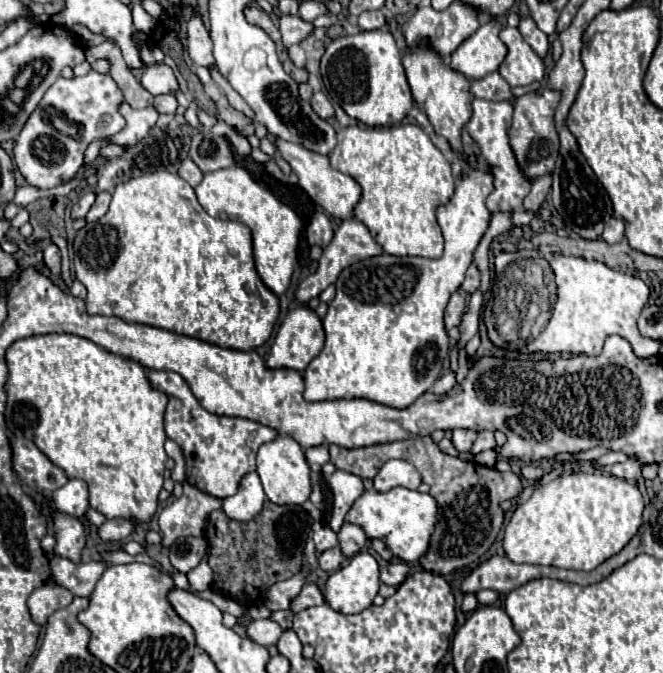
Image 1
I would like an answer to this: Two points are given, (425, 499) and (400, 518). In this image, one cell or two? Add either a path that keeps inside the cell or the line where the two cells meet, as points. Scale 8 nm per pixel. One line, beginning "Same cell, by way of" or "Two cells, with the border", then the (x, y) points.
Same cell, by way of (415, 510)

